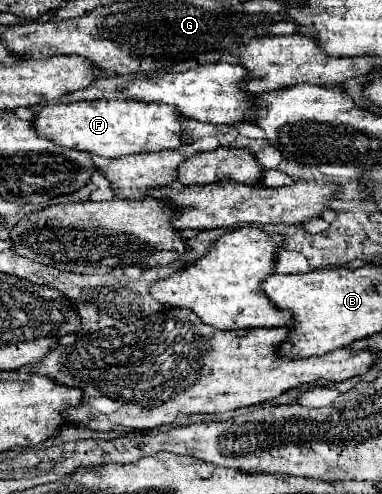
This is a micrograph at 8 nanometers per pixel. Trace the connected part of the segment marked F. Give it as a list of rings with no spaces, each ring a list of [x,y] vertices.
[[[97,99],[79,103],[59,103],[43,105],[35,111],[31,125],[35,133],[55,145],[77,149],[107,159],[133,155],[143,151],[163,151],[179,149],[181,143],[181,123],[179,113],[171,105],[163,103],[141,103],[141,101],[121,101],[121,99]]]

